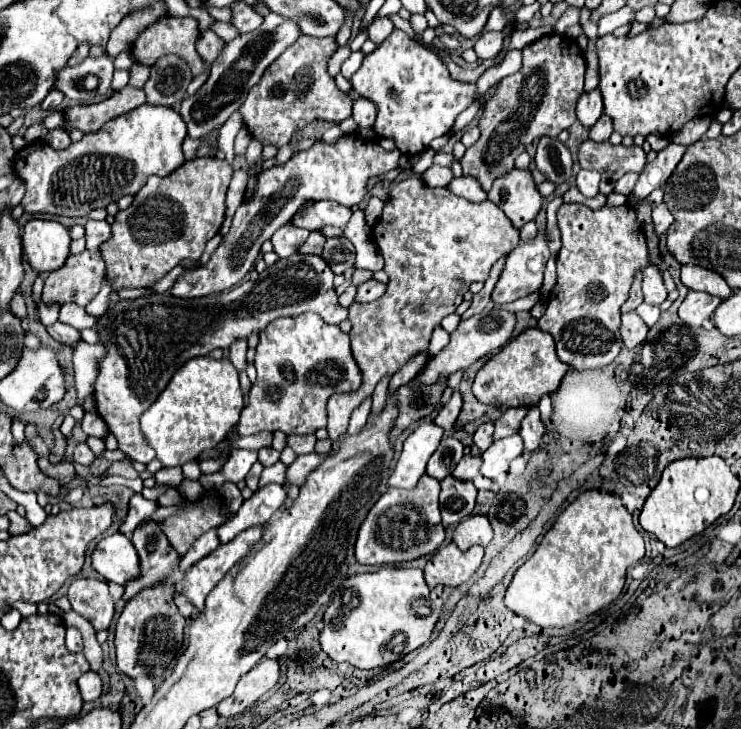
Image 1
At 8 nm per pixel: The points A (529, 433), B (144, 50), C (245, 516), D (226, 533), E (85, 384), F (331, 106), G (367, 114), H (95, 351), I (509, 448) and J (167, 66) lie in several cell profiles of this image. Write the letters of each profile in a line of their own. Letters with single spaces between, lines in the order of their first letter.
A
B
C D
E H
F
G
I
J

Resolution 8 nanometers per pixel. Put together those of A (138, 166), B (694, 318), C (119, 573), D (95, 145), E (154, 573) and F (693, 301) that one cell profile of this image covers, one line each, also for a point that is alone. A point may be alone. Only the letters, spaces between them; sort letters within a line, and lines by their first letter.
A D
B F
C
E

